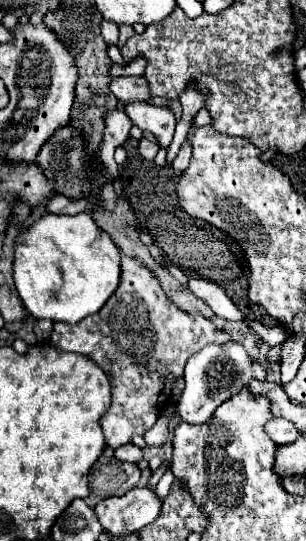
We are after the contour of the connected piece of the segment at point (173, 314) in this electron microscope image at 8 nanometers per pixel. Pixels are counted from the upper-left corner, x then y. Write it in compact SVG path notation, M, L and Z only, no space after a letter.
M121 252L121 282L117 286L117 290L113 292L113 296L105 302L105 308L101 308L101 312L91 316L91 322L87 326L89 320L81 320L81 324L55 324L53 332L49 336L49 344L53 344L59 350L67 350L67 352L77 352L77 354L85 354L91 360L95 360L95 364L107 374L109 382L111 382L111 406L109 410L103 414L101 418L101 428L105 434L105 442L107 446L111 446L113 450L119 448L121 444L131 442L131 436L135 434L145 434L145 430L149 430L159 414L161 408L165 406L173 382L175 378L183 376L183 368L185 368L185 360L193 354L199 352L201 346L217 342L229 342L231 336L219 328L215 328L215 324L211 320L207 320L201 314L187 314L183 310L179 310L169 296L165 296L159 278L149 272L149 268L145 264L141 264L141 260L129 258Z

